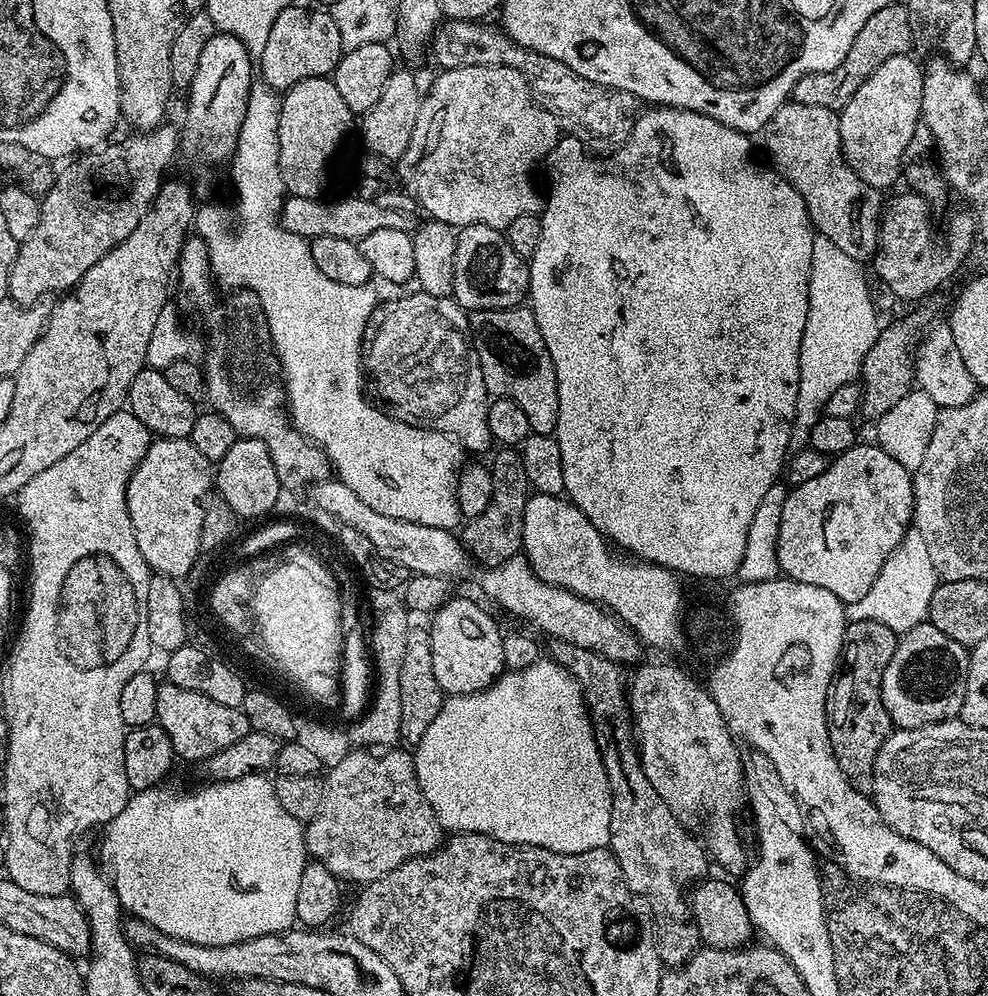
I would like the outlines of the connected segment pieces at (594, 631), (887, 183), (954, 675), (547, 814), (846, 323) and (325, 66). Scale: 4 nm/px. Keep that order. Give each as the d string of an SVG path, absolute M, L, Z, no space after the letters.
M517 554L501 564L485 567L480 576L480 588L492 600L497 600L512 616L537 624L553 641L565 640L574 646L594 650L614 663L628 666L631 660L641 659L640 637L607 608L587 600L584 596L539 580L527 559Z
M905 54L886 58L886 62L858 86L858 94L854 94L838 113L844 163L871 188L887 190L895 180L901 179L906 146L910 146L910 138L914 138L914 130L922 122L924 68L910 57Z
M929 622L914 626L897 639L896 649L882 674L880 694L893 725L921 728L959 717L968 681L969 649Z
M537 658L530 666L505 671L496 677L489 688L465 696L448 696L438 710L438 718L430 722L426 734L414 746L414 767L418 786L426 802L434 810L440 827L457 832L477 832L498 838L503 844L528 844L531 848L545 848L551 852L578 854L595 848L608 848L610 838L610 810L612 795L608 793L608 779L600 748L596 745L596 732L580 684L572 675L551 658Z
M813 235L808 275L808 313L806 330L800 343L798 402L796 422L792 426L792 439L797 445L809 443L811 428L821 417L826 398L830 398L838 386L851 384L859 377L866 354L870 354L870 346L874 346L880 333L882 320L876 317L872 292L860 268L863 268L861 261L838 250L830 238Z
M289 6L278 14L274 30L270 30L266 50L258 57L258 70L264 74L263 83L277 90L287 90L306 78L331 77L344 53L342 37L331 11Z

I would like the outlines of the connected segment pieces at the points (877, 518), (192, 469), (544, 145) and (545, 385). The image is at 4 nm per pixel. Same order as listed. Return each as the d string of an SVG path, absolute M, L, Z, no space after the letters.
M856 442L852 448L837 455L829 463L828 468L822 470L822 474L818 474L818 478L810 478L810 482L795 485L789 491L786 502L782 506L782 522L778 522L778 566L781 573L789 580L806 582L810 586L822 586L822 590L830 590L830 594L837 596L846 606L858 602L858 598L865 596L866 590L870 590L870 586L874 586L874 578L878 578L886 558L890 558L890 554L894 554L896 547L904 541L904 536L912 524L912 478L913 473L909 468L902 466L902 462L895 460L879 444Z
M153 439L128 483L128 513L134 526L134 538L138 538L138 550L142 550L142 558L146 558L153 573L181 578L195 566L196 559L202 556L202 518L206 518L206 506L213 492L213 465L194 450L191 439Z
M462 66L461 68L445 68L439 74L441 76L429 88L427 85L426 91L423 93L420 109L418 110L418 122L414 126L410 146L406 146L406 154L402 154L402 158L398 161L401 184L399 184L399 187L417 205L420 203L428 211L427 215L431 219L440 220L443 224L451 224L457 229L465 228L468 224L481 224L482 226L506 230L510 226L510 222L514 222L514 218L539 213L542 208L542 196L541 193L539 196L532 189L532 180L528 175L531 174L536 160L543 161L555 144L562 139L562 132L560 132L560 128L562 128L561 121L557 120L554 114L547 112L545 108L540 107L532 99L532 91L528 88L526 78L518 70L487 68L486 66Z
M531 307L471 313L468 316L468 330L472 348L480 357L482 382L486 382L486 390L493 397L518 402L535 435L553 435L558 426L558 382L550 350L546 350L542 330L538 330Z

